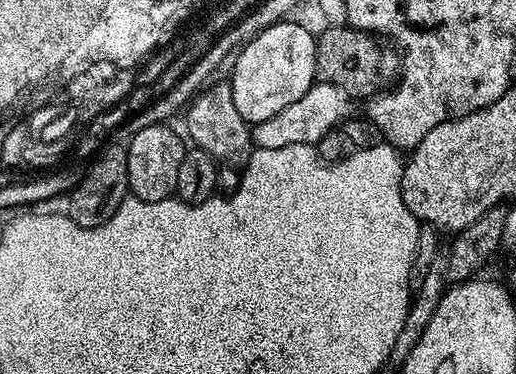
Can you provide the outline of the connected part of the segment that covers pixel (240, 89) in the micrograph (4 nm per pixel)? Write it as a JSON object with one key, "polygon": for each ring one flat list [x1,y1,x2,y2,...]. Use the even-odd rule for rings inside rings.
{"polygon":[[281,19,272,27,260,31,243,47,243,51,232,61,234,70,228,77,232,87,232,103,247,123,272,119,276,111,296,103,300,95,315,85,316,78,316,37,292,19]]}

